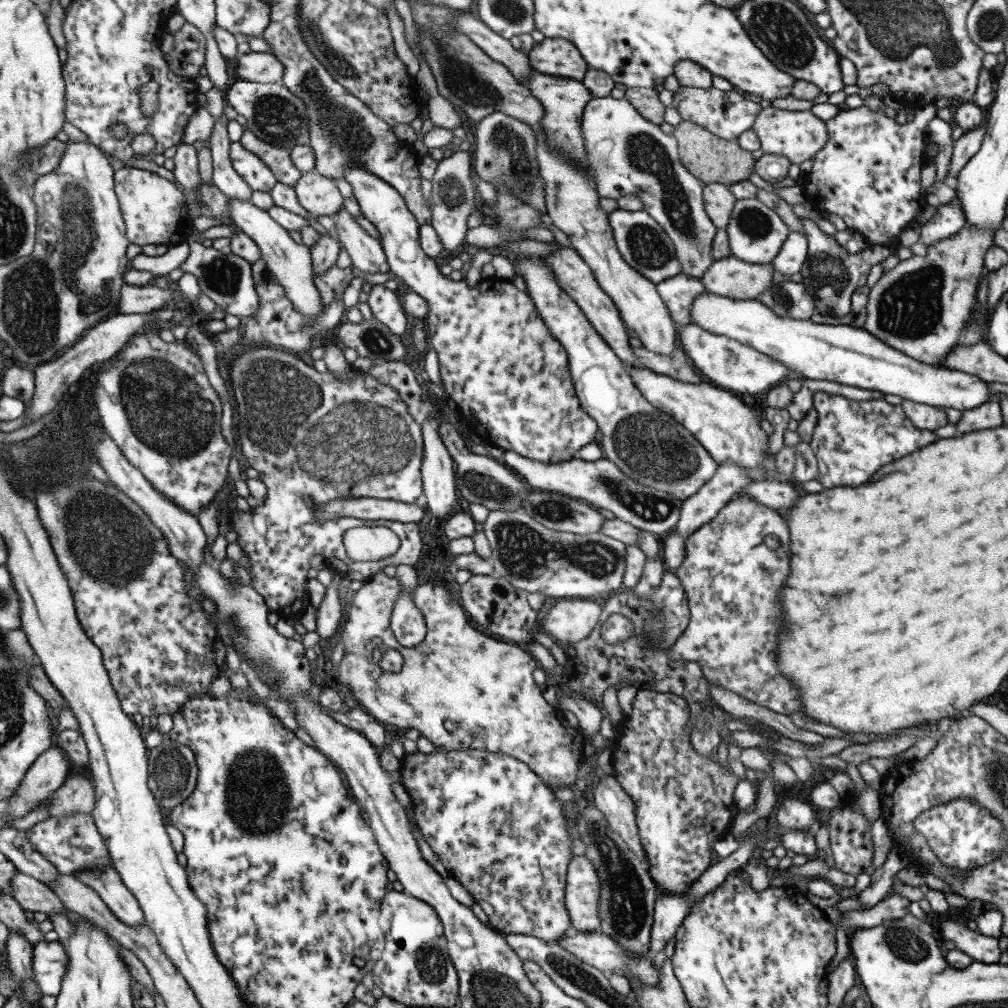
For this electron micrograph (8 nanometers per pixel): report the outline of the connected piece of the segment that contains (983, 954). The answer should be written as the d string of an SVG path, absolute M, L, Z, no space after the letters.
M950 917L938 930L945 940L952 940L956 949L965 952L974 961L986 964L999 962L1002 950L998 938L984 936Z

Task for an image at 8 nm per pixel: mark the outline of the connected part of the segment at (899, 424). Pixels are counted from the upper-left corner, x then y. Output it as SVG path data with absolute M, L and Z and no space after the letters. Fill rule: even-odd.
M819 390L814 393L812 406L818 413L818 420L809 445L819 468L815 479L824 489L860 486L868 482L882 465L912 454L937 438L934 431L913 425L901 404L890 404L884 398L858 402L841 394Z

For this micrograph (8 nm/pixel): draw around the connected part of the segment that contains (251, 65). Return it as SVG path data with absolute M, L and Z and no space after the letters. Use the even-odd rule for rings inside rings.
M251 51L241 55L237 61L236 72L239 78L246 82L282 83L284 65L272 53Z

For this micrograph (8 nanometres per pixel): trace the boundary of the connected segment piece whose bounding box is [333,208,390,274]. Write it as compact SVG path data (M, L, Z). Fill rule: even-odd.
M345 208L338 211L334 222L337 230L334 230L333 233L346 248L346 252L352 260L352 266L372 274L390 271L381 242L360 228L356 218L349 214Z

